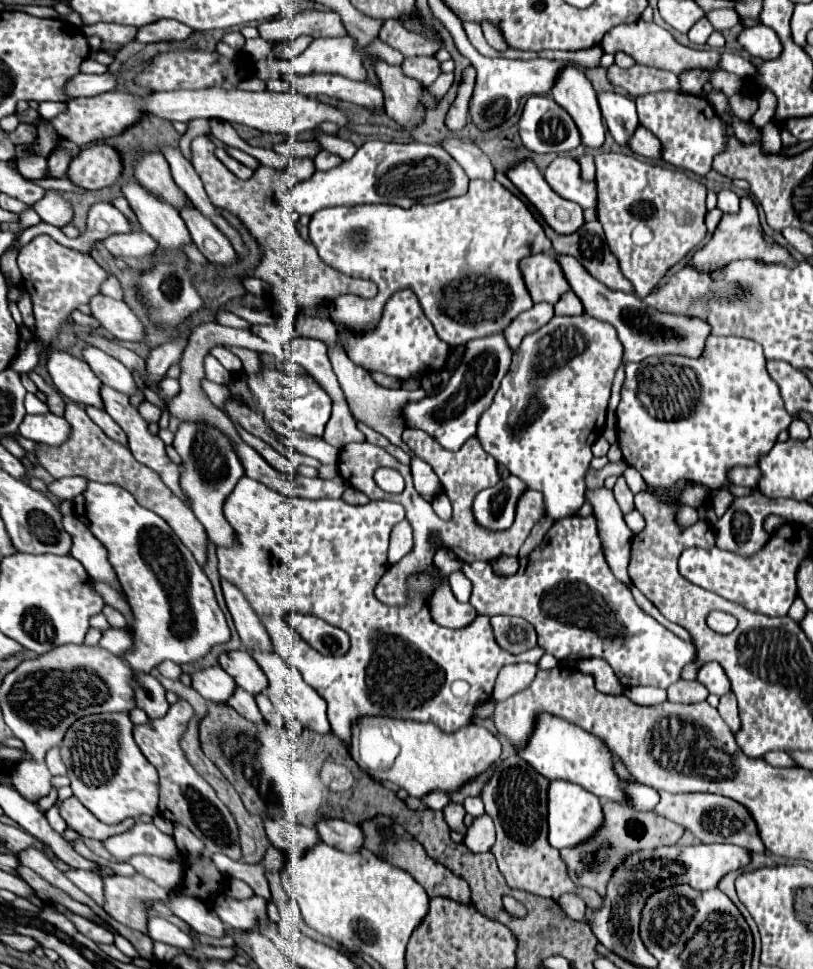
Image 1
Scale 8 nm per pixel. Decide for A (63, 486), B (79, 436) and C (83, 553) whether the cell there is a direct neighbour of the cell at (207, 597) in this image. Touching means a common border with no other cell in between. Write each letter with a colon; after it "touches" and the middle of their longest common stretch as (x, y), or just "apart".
A: touches (82, 491)
B: touches (155, 513)
C: touches (107, 553)

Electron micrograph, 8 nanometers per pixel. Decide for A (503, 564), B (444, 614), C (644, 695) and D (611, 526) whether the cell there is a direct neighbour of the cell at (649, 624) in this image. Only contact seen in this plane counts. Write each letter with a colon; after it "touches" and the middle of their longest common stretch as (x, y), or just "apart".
A: touches (506, 575)
B: touches (473, 606)
C: touches (646, 685)
D: touches (604, 555)

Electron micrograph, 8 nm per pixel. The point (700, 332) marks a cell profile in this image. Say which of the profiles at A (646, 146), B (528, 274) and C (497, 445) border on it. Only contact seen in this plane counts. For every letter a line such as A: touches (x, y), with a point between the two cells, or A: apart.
A: apart
B: touches (562, 271)
C: touches (613, 327)

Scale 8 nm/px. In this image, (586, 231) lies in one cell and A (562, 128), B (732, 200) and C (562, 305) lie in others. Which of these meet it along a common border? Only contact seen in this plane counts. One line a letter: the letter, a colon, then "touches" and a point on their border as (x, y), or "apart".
A: apart
B: apart
C: apart

